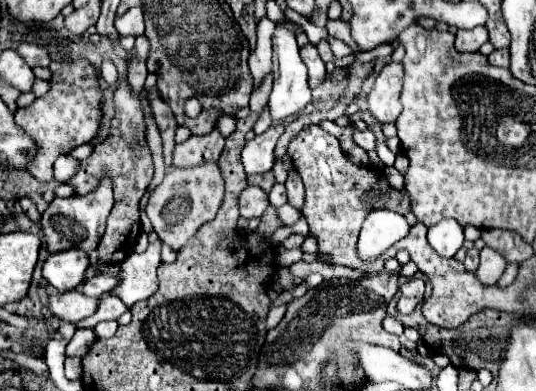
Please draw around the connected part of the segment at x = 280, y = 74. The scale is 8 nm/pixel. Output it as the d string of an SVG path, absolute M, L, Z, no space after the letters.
M276 25L272 41L274 41L274 55L272 55L274 57L274 67L272 67L274 89L270 93L268 111L270 111L270 117L272 117L274 123L284 123L284 119L288 115L300 113L312 101L312 95L310 95L310 89L308 89L308 81L306 81L308 79L306 65L302 63L302 59L298 55L298 43L296 43L294 33Z

